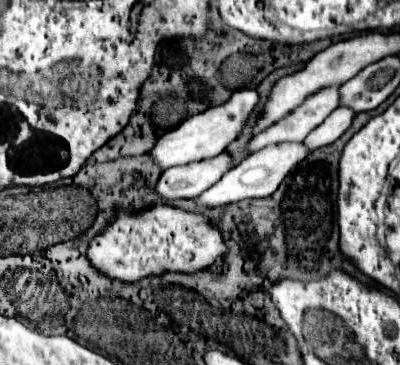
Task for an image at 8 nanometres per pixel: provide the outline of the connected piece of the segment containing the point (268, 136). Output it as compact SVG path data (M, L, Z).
M339 84L321 88L319 92L307 96L301 106L291 110L287 116L271 124L267 130L259 132L251 144L249 152L261 150L267 144L277 142L301 142L307 138L307 134L317 128L337 106L339 106Z

